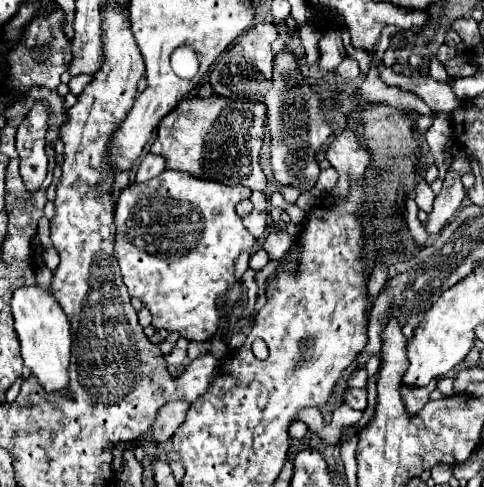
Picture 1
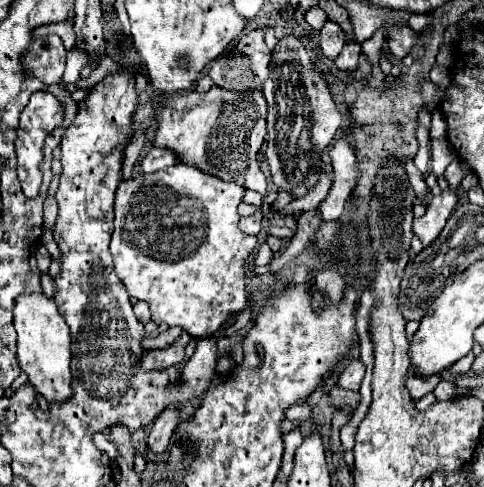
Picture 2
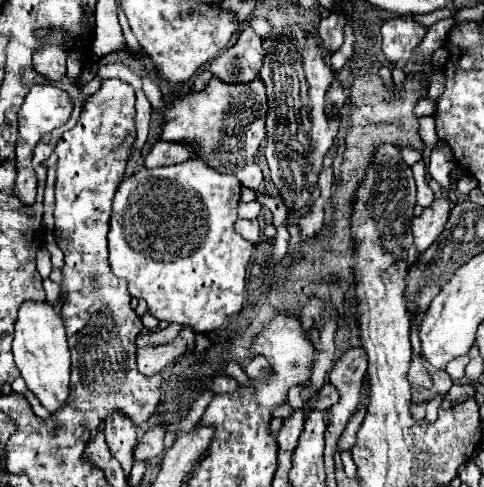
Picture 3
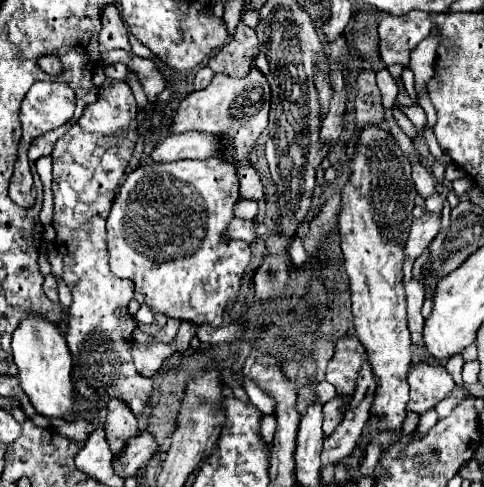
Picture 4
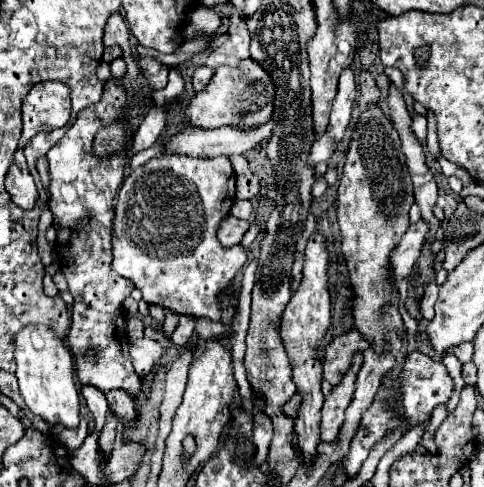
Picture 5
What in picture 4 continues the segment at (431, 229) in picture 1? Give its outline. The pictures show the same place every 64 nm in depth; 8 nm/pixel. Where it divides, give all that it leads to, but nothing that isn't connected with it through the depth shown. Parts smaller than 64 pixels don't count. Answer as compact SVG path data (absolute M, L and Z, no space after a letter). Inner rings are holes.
M424 212L424 218L416 218L410 228L408 242L404 246L404 258L416 260L424 248L434 240L434 236L440 230L440 218L432 212Z

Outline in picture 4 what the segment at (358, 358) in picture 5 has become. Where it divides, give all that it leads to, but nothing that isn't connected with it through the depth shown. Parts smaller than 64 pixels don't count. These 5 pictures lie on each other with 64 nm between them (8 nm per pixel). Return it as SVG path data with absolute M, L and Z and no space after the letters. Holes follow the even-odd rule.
M336 396L334 400L330 400L330 402L326 402L324 404L324 438L328 438L334 430L336 430L336 426L340 424L340 420L342 420L342 406L348 402L348 398L346 396Z

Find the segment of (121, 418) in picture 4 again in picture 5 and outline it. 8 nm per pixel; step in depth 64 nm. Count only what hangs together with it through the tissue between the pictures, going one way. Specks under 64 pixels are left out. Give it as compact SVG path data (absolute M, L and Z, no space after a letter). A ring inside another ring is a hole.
M120 388L120 390L106 392L106 400L108 400L110 412L114 412L114 416L120 422L134 422L136 420L136 400L134 400L134 396L128 396Z

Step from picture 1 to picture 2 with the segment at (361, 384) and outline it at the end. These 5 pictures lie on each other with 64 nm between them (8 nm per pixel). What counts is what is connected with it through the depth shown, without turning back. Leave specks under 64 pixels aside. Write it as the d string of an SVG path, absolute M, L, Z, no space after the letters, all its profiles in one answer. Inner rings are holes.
M352 358L350 364L336 376L336 384L344 390L354 390L358 392L360 390L360 382L364 378L364 372L366 372L366 366L362 364L360 358Z

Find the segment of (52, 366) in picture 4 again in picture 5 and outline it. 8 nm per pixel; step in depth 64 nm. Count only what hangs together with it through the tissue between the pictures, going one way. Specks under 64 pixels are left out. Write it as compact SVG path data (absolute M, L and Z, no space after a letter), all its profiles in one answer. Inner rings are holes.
M32 324L22 328L16 334L16 378L18 388L24 398L26 408L40 416L44 422L52 426L64 428L78 428L80 424L80 394L74 382L74 368L72 368L72 354L62 340L58 340L50 328L42 324Z

